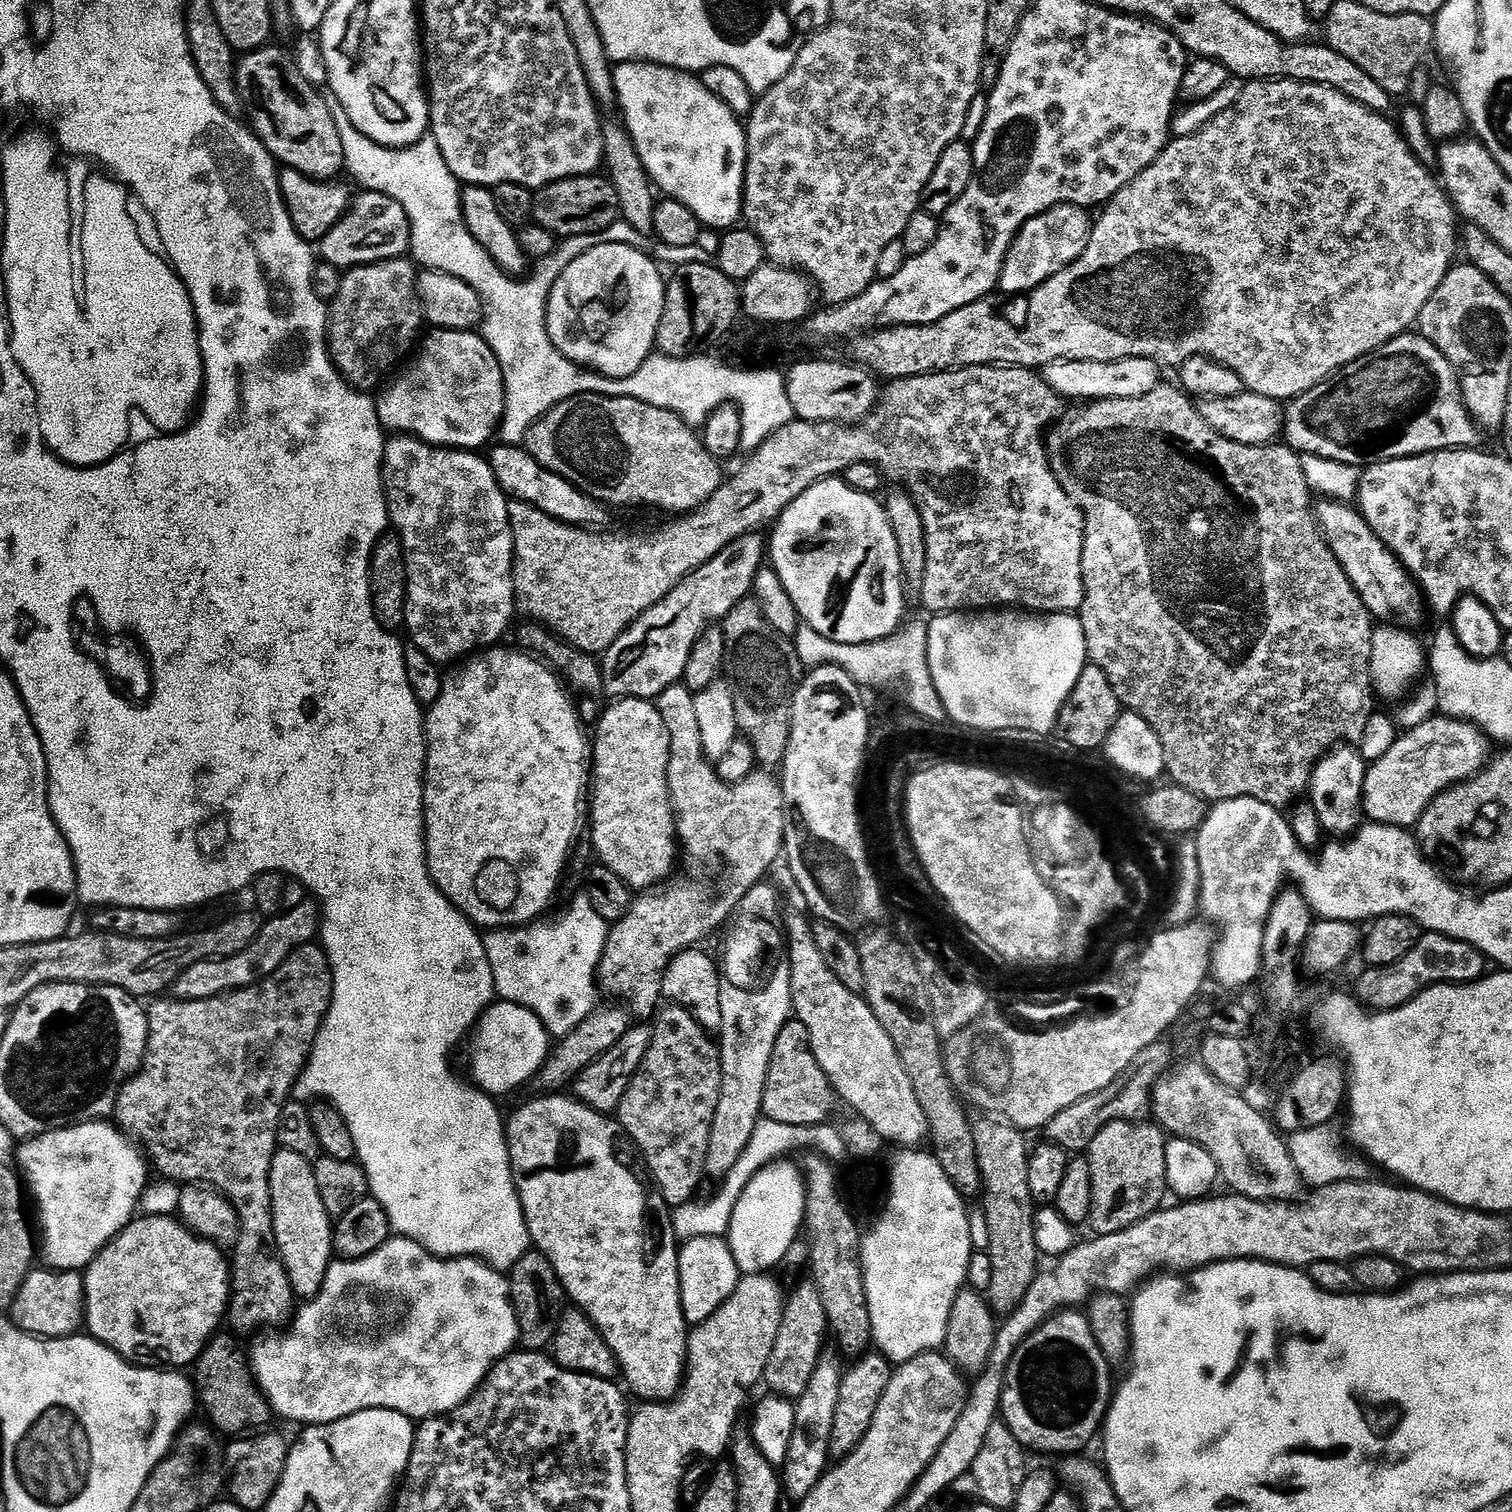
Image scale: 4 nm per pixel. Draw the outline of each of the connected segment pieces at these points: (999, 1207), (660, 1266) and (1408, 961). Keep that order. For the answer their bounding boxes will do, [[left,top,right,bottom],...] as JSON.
[[972,1118,1041,1313],[506,1094,690,1401],[1362,931,1490,1012]]

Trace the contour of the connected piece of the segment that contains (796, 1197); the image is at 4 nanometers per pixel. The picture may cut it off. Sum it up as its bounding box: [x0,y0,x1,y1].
[726,1162,804,1274]

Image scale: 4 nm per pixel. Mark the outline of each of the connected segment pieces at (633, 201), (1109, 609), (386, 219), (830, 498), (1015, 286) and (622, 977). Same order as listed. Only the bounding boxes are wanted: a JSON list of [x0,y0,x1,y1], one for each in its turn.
[[598,94,658,230],[1046,382,1374,810],[318,190,412,270],[770,478,906,644],[999,204,1094,293],[598,682,790,1016]]

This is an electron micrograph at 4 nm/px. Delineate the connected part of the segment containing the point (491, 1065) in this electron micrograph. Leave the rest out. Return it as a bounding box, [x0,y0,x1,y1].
[472,1000,550,1098]

